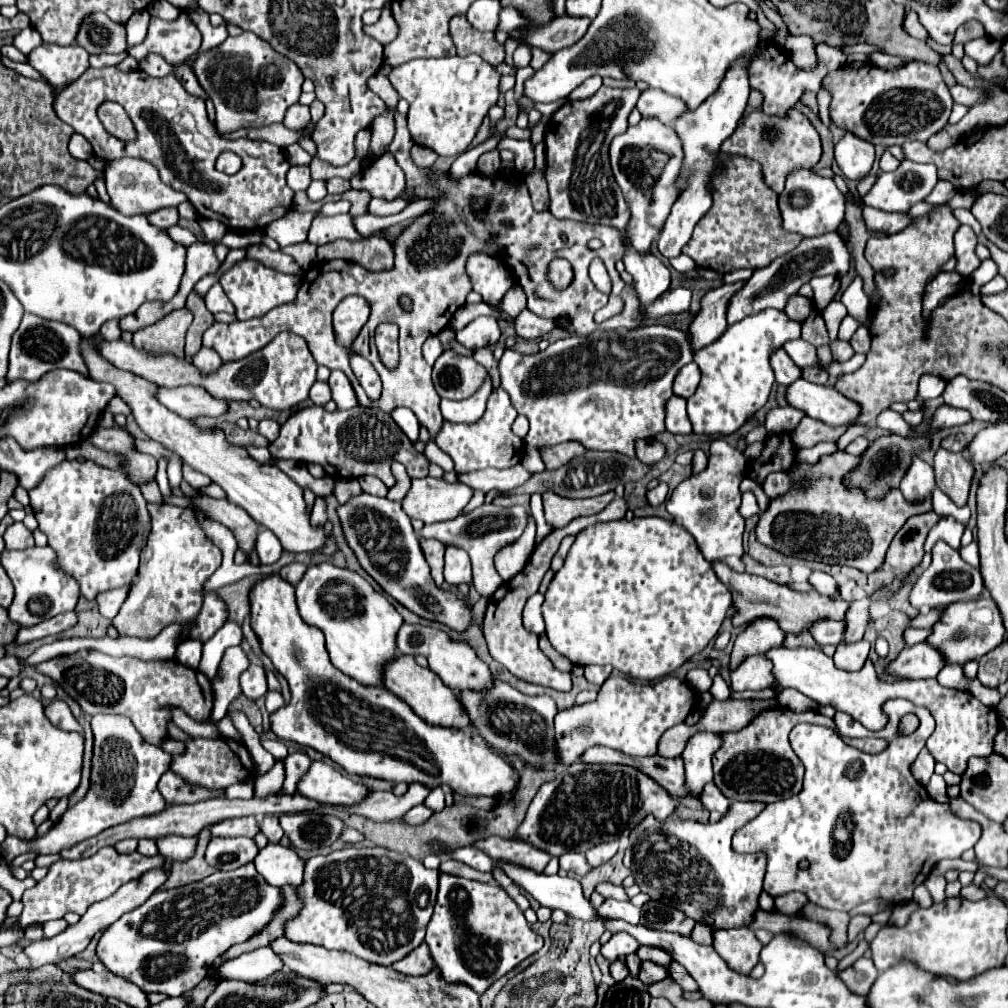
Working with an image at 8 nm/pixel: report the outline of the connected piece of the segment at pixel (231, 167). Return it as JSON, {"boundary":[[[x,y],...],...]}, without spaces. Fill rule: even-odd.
{"boundary":[[[223,152],[217,158],[217,170],[225,174],[237,174],[241,170],[241,158],[233,152]]]}

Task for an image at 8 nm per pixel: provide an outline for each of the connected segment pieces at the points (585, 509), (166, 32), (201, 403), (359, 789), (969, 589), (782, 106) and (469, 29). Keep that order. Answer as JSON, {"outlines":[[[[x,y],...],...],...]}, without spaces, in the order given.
{"outlines":[[[[545,492],[543,494],[545,518],[551,526],[561,528],[577,516],[587,516],[587,514],[593,516],[595,512],[601,512],[613,498],[615,498],[615,492],[607,492],[597,498],[585,498],[585,500],[569,500],[569,498],[555,496],[553,492]]],[[[181,12],[181,16],[175,22],[167,22],[153,16],[145,40],[137,46],[131,46],[127,52],[135,60],[141,60],[147,54],[155,52],[161,54],[167,62],[179,64],[187,56],[195,54],[199,46],[201,46],[199,30],[189,22],[187,14]]],[[[181,386],[181,388],[157,388],[157,400],[171,412],[197,418],[197,416],[221,416],[227,412],[225,400],[215,400],[205,388]]],[[[315,760],[299,782],[299,794],[321,804],[355,806],[361,804],[371,794],[371,790],[363,782],[355,782],[325,762]]],[[[939,540],[939,542],[933,546],[933,550],[931,550],[931,566],[919,574],[917,582],[915,582],[913,588],[911,588],[909,602],[911,602],[913,608],[921,608],[921,606],[941,608],[941,606],[947,606],[947,604],[953,604],[953,602],[977,598],[977,596],[983,592],[983,588],[985,588],[985,586],[983,586],[979,568],[969,566],[969,564],[959,556],[959,550],[955,550],[955,548],[951,548],[949,544],[945,544],[945,542]]],[[[769,44],[767,48],[761,50],[761,56],[755,58],[749,66],[749,78],[751,78],[751,86],[757,88],[759,92],[763,92],[765,102],[763,102],[763,112],[765,114],[785,114],[789,108],[793,108],[801,94],[805,90],[817,92],[821,88],[821,80],[825,78],[825,72],[833,72],[833,68],[841,68],[841,64],[845,64],[847,56],[845,52],[841,52],[841,48],[817,48],[817,60],[821,60],[821,64],[817,66],[815,72],[805,72],[805,78],[801,78],[801,68],[797,68],[795,64],[791,64],[787,52],[783,52],[781,48],[777,48],[775,44]]],[[[455,16],[451,20],[451,36],[459,56],[478,54],[493,66],[505,60],[505,46],[495,40],[495,32],[482,32],[473,28],[465,16]]]]}

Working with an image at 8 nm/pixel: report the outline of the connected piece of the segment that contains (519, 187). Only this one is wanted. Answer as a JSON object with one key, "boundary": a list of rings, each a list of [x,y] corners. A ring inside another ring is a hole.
{"boundary":[[[393,112],[395,118],[395,136],[391,144],[385,148],[385,152],[393,154],[397,164],[405,172],[405,192],[399,196],[403,200],[413,200],[413,198],[431,198],[435,200],[433,208],[427,210],[425,214],[417,216],[395,240],[393,240],[393,254],[395,254],[395,266],[391,270],[381,270],[381,272],[371,272],[365,270],[363,266],[347,260],[327,260],[327,262],[317,262],[313,264],[301,282],[301,288],[297,292],[297,298],[289,304],[273,308],[273,312],[267,312],[265,316],[257,320],[245,320],[245,322],[215,322],[205,334],[203,334],[203,346],[209,346],[217,350],[223,362],[233,362],[241,360],[263,346],[267,346],[277,334],[281,332],[291,332],[301,338],[305,338],[309,352],[313,354],[317,364],[327,366],[329,370],[341,370],[347,374],[351,380],[351,386],[355,388],[357,400],[361,406],[371,406],[379,408],[383,412],[393,412],[393,408],[405,406],[413,410],[417,416],[419,424],[427,428],[429,436],[437,436],[443,424],[443,416],[439,410],[439,394],[435,392],[433,380],[431,380],[431,366],[425,362],[421,354],[421,346],[429,336],[439,334],[443,328],[447,328],[453,312],[465,304],[467,294],[473,290],[471,278],[465,270],[467,258],[471,254],[487,254],[493,258],[501,258],[501,262],[511,270],[511,276],[517,284],[523,286],[527,294],[527,308],[541,316],[541,318],[569,318],[573,322],[575,334],[579,336],[589,336],[597,328],[601,330],[633,330],[635,326],[643,326],[643,306],[637,300],[635,288],[627,286],[619,272],[615,270],[615,262],[623,256],[625,246],[621,244],[621,232],[611,228],[611,226],[593,226],[593,224],[583,224],[583,222],[573,222],[573,220],[559,220],[551,212],[535,212],[531,206],[531,198],[525,186],[523,176],[515,176],[515,172],[497,172],[495,176],[485,176],[479,172],[471,172],[459,180],[453,180],[447,172],[431,170],[425,172],[425,168],[417,168],[411,160],[411,146],[413,140],[409,136],[407,128],[407,114]],[[473,198],[485,198],[487,206],[481,214],[473,212],[471,200]],[[499,204],[505,204],[505,210],[499,212]],[[489,220],[493,220],[493,230],[499,232],[499,238],[491,244],[489,242]],[[591,238],[599,238],[603,246],[599,250],[589,250],[587,242]],[[531,244],[539,244],[537,250],[529,250]],[[553,258],[567,258],[573,264],[573,284],[567,290],[555,290],[549,280],[545,280],[545,270]],[[593,258],[601,258],[611,282],[613,282],[613,294],[625,298],[625,312],[603,322],[595,324],[593,316],[597,310],[601,310],[607,304],[607,296],[601,294],[595,284],[589,280],[589,264]],[[349,294],[365,296],[371,304],[371,316],[363,330],[359,332],[357,340],[349,348],[341,348],[335,340],[333,324],[331,324],[331,314],[335,306]],[[399,296],[411,296],[413,298],[413,310],[405,312],[399,306]],[[381,322],[393,322],[399,326],[399,350],[401,350],[401,364],[397,370],[387,370],[377,354],[375,346],[375,328]],[[359,354],[367,358],[375,370],[379,372],[383,380],[383,392],[377,402],[371,402],[357,382],[351,366],[349,366],[349,356]]]}

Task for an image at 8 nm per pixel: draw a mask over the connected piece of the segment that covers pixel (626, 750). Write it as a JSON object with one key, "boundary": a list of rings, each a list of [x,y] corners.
{"boundary":[[[609,676],[601,686],[597,700],[575,704],[555,716],[559,756],[565,766],[579,762],[579,758],[593,746],[613,748],[629,756],[653,756],[657,754],[657,744],[663,732],[675,724],[683,724],[697,708],[699,694],[689,686],[689,682],[679,680],[677,676],[665,676],[647,684],[623,676]]]}

